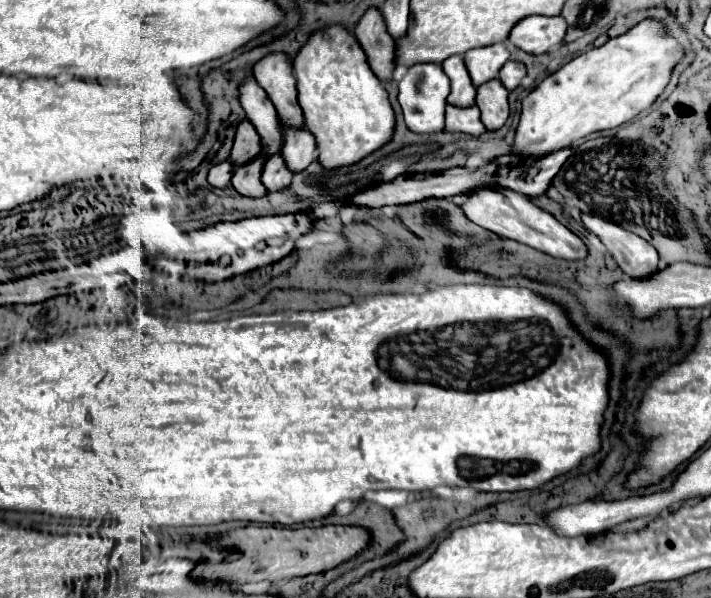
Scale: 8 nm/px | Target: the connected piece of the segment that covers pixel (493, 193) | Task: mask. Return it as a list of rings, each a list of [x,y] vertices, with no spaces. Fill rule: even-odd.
[[[487,186],[487,188],[477,188],[475,192],[469,192],[459,200],[459,206],[463,214],[477,226],[487,228],[495,232],[501,238],[511,238],[521,244],[527,244],[535,250],[541,250],[549,256],[555,258],[565,258],[565,260],[579,260],[587,256],[587,248],[581,242],[579,236],[575,236],[569,228],[565,228],[555,216],[549,212],[537,208],[531,200],[527,200],[523,194],[511,192],[509,188],[501,186]]]

